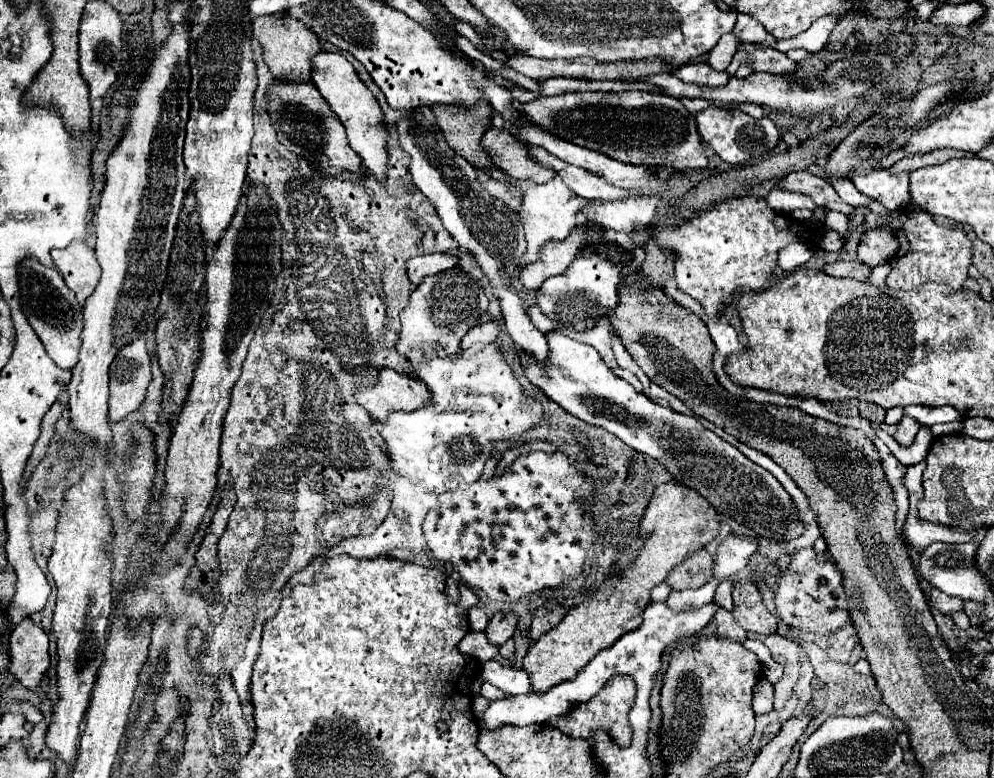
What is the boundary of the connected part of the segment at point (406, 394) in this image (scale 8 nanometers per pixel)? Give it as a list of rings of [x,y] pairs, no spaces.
[[[381,369],[377,375],[377,381],[373,387],[369,389],[359,389],[355,393],[355,399],[359,405],[363,405],[369,415],[377,421],[385,421],[389,413],[393,411],[415,411],[419,407],[423,407],[429,401],[429,389],[425,383],[421,383],[419,379],[415,379],[413,375],[407,373],[397,373],[395,369]]]

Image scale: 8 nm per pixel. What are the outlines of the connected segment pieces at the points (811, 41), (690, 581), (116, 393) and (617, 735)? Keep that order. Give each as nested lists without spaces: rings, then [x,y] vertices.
[[[825,15],[821,19],[817,19],[805,33],[793,37],[793,39],[785,39],[785,41],[777,41],[775,49],[781,53],[787,53],[789,49],[807,49],[811,53],[817,53],[823,49],[823,45],[829,39],[829,33],[833,31],[833,27],[837,25],[839,17],[833,15]]]
[[[701,549],[691,553],[683,563],[671,569],[667,583],[681,591],[681,589],[697,589],[713,577],[713,557]]]
[[[139,337],[133,343],[121,347],[117,351],[117,359],[113,359],[113,367],[109,367],[109,419],[119,421],[139,407],[145,401],[147,385],[151,383],[151,357],[145,347],[145,339]]]
[[[615,675],[613,679],[609,679],[609,683],[605,683],[605,687],[585,705],[579,705],[577,709],[573,709],[565,719],[551,719],[549,723],[557,729],[561,729],[565,735],[569,737],[579,737],[579,739],[587,739],[589,743],[593,743],[589,739],[589,735],[595,729],[603,729],[607,731],[615,743],[619,743],[621,747],[627,747],[631,743],[631,727],[629,727],[629,711],[633,707],[633,699],[635,699],[635,685],[633,679],[629,679],[627,675]]]

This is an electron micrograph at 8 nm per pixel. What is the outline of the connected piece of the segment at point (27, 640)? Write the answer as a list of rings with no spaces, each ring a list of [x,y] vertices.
[[[29,617],[11,633],[11,673],[27,689],[41,689],[41,679],[51,663],[49,637]]]

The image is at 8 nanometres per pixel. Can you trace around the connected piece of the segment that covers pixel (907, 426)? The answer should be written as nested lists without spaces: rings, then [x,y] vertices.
[[[903,417],[901,419],[901,423],[899,423],[899,427],[897,427],[897,433],[895,433],[895,439],[901,443],[901,445],[911,445],[913,443],[913,439],[915,439],[915,435],[917,435],[917,431],[919,431],[919,421],[917,419],[913,419],[913,417]]]

